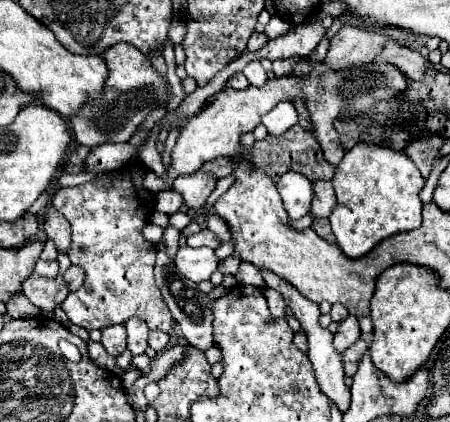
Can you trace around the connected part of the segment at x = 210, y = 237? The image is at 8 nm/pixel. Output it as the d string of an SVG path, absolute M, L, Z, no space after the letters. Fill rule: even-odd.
M202 229L200 233L188 237L188 245L190 247L210 247L210 249L218 249L220 247L220 239L210 229Z

